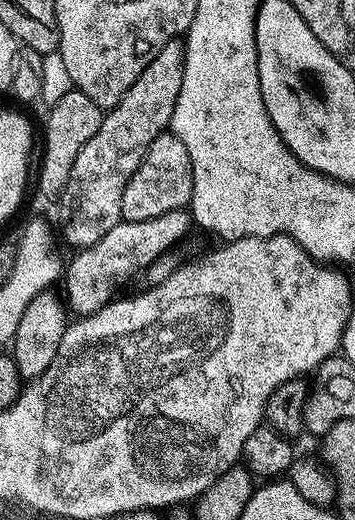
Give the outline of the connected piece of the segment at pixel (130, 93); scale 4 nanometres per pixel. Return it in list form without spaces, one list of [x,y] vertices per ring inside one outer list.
[[[174,40],[163,44],[163,48],[159,48],[155,60],[151,60],[151,64],[147,64],[147,68],[143,68],[143,72],[139,72],[139,80],[135,80],[135,84],[131,84],[131,88],[127,88],[127,92],[121,97],[119,104],[102,117],[99,132],[95,132],[95,136],[91,136],[91,140],[87,140],[87,144],[83,144],[83,148],[79,148],[79,156],[75,156],[75,164],[71,164],[71,176],[67,176],[67,184],[61,189],[59,195],[59,201],[61,201],[61,230],[59,226],[59,234],[62,239],[65,237],[67,245],[73,246],[72,248],[84,248],[95,244],[95,240],[103,240],[103,236],[107,236],[107,232],[111,232],[111,228],[115,228],[115,224],[123,221],[121,216],[123,191],[127,189],[127,180],[131,180],[131,176],[135,176],[135,168],[139,168],[139,164],[143,160],[147,148],[155,140],[155,136],[166,133],[170,129],[175,112],[175,100],[179,100],[179,88],[183,88],[184,67],[184,41]]]

